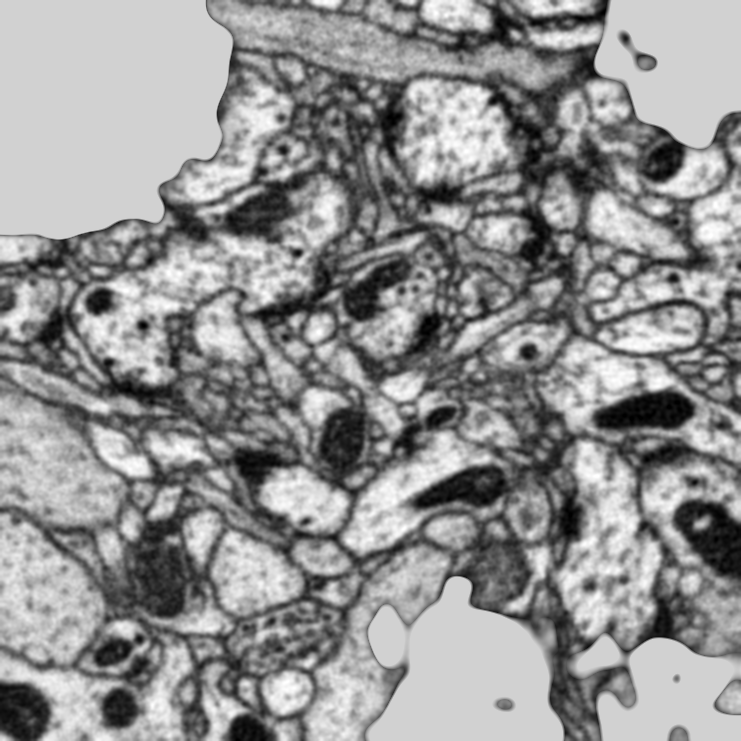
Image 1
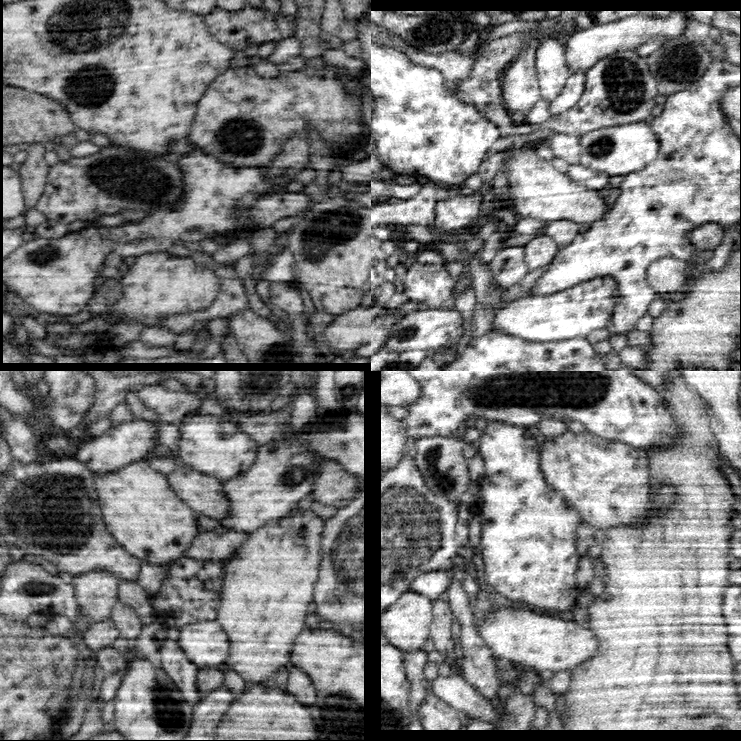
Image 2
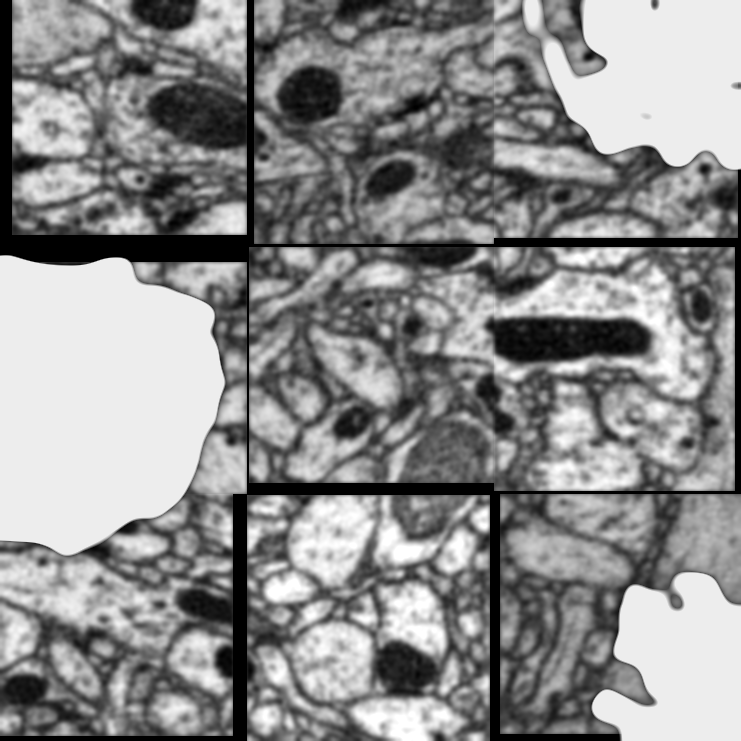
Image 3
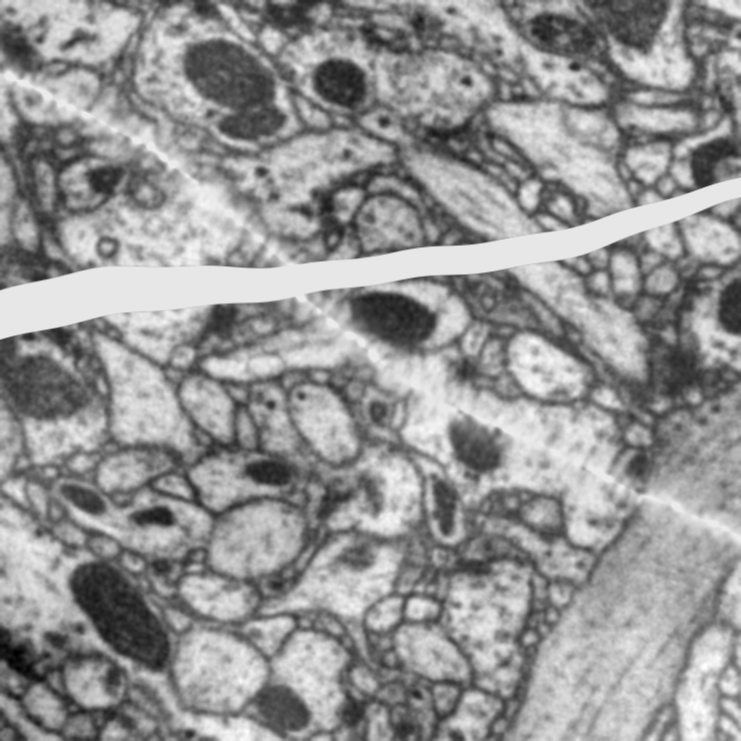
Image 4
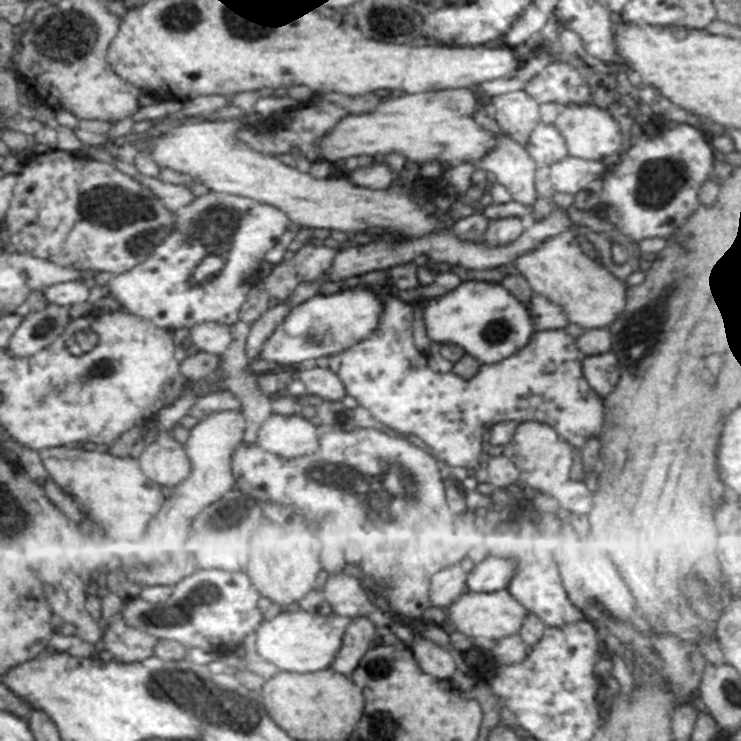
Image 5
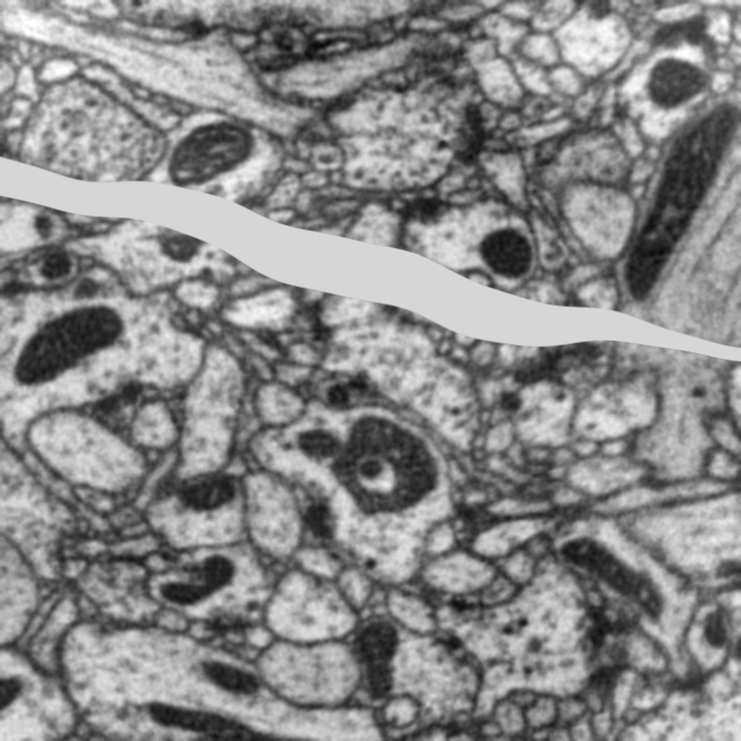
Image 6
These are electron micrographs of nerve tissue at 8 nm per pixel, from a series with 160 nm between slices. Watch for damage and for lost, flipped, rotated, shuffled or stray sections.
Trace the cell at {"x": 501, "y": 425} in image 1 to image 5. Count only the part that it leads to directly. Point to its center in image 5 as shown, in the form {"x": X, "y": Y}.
{"x": 324, "y": 383}

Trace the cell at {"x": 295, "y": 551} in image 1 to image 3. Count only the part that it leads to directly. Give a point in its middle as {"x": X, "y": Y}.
{"x": 264, "y": 416}

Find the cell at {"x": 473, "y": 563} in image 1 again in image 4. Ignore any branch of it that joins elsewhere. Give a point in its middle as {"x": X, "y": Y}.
{"x": 344, "y": 579}

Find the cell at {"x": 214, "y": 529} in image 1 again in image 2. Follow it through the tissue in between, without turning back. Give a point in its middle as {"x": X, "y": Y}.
{"x": 129, "y": 443}

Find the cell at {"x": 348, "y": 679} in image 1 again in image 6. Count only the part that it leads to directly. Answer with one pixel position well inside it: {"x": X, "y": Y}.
{"x": 274, "y": 522}

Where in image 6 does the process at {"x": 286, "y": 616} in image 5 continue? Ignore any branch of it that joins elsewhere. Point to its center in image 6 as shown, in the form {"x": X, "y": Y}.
{"x": 305, "y": 610}

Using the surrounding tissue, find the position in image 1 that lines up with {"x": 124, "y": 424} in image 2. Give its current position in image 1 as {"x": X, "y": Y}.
{"x": 216, "y": 484}

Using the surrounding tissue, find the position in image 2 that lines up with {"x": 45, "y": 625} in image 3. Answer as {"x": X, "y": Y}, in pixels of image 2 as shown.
{"x": 7, "y": 703}

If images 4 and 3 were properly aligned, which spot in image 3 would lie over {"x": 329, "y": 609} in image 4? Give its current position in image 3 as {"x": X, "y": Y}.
{"x": 411, "y": 551}

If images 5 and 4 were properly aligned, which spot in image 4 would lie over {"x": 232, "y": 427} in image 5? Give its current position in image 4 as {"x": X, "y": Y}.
{"x": 272, "y": 382}

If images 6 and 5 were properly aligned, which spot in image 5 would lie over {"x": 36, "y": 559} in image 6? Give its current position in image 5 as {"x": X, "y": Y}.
{"x": 48, "y": 589}

